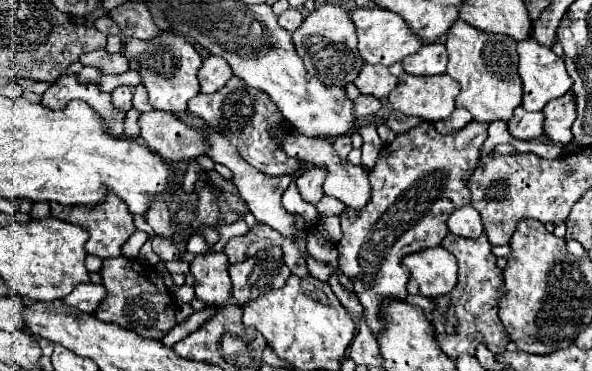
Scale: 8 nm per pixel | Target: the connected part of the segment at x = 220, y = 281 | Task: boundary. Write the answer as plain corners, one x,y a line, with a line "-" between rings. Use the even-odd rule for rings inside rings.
204,253
196,255
190,263
190,273
194,275
196,283
196,299
204,301
206,305
220,307
222,303
228,303
232,283
228,275
228,259
226,253

